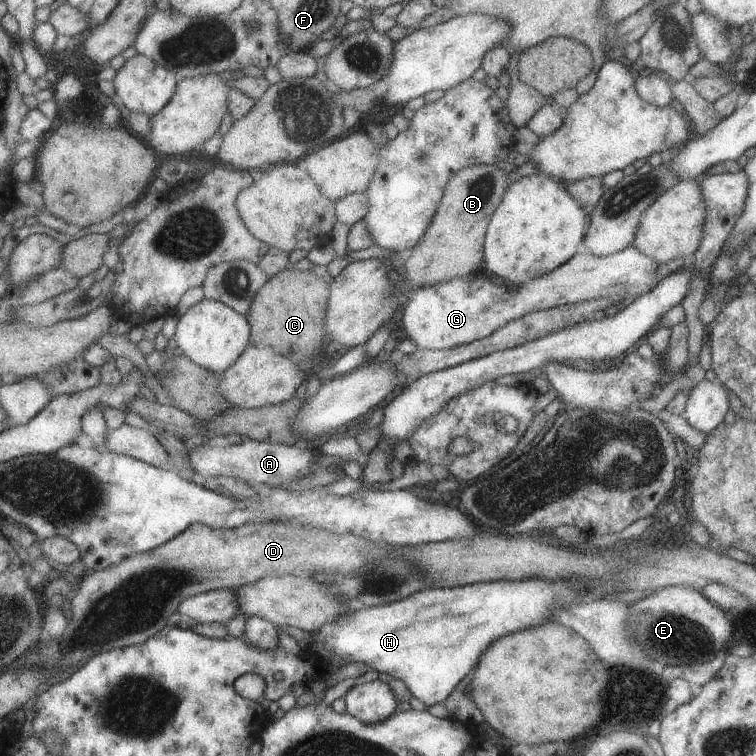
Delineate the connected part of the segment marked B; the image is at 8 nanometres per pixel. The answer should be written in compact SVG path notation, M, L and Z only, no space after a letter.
M493 163L490 165L477 165L460 170L447 185L445 196L442 198L437 214L429 225L424 239L416 247L405 255L404 274L401 275L403 283L410 289L418 289L419 286L427 287L437 285L454 279L455 277L473 276L480 269L481 262L485 258L486 234L493 215L503 202L505 193L509 190L513 174L504 172Z

